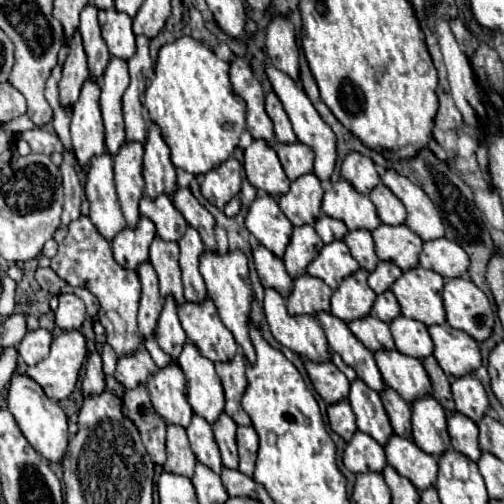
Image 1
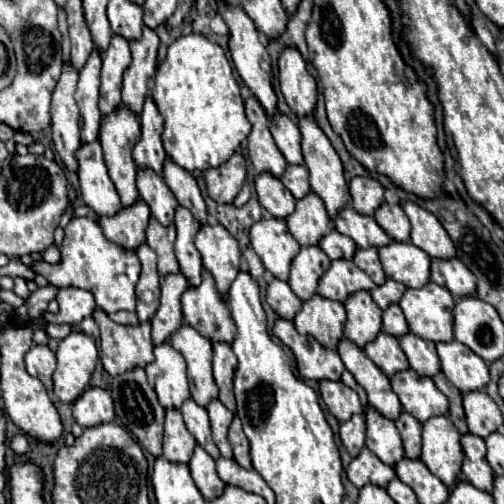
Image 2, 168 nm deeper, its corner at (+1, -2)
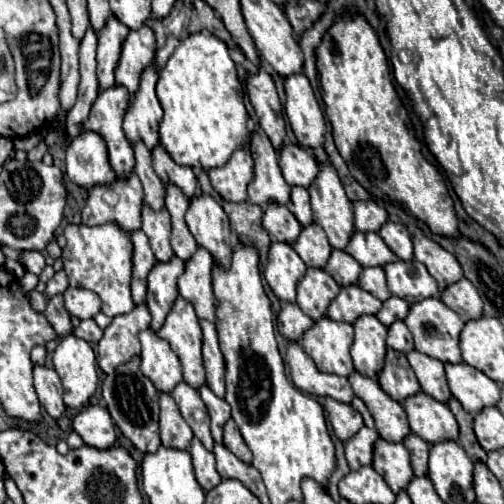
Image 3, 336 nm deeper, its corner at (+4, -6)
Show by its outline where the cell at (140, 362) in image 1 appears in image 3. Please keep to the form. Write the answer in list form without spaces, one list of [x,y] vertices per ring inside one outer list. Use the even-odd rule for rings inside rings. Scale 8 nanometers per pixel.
[[[138,304],[132,312],[116,316],[98,342],[98,366],[110,374],[116,366],[140,354],[138,332],[150,327],[151,314],[146,304]]]

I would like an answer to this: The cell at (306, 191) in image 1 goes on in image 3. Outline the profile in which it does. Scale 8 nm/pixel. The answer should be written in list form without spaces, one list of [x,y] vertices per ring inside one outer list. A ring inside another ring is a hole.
[[[310,224],[298,236],[294,250],[298,252],[298,256],[304,260],[304,264],[308,268],[320,268],[322,270],[324,264],[328,262],[332,246],[330,246],[324,230],[318,224]]]

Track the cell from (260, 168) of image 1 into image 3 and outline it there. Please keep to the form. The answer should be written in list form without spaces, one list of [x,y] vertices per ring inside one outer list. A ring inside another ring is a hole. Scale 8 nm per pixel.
[[[268,204],[262,218],[262,226],[272,236],[272,240],[286,244],[294,244],[296,236],[300,236],[302,232],[302,226],[294,218],[294,214],[286,206],[278,206],[278,204]]]

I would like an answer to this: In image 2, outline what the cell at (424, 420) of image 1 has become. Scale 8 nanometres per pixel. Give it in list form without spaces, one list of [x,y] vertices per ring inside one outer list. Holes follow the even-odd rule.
[[[431,416],[423,422],[423,448],[421,460],[427,468],[439,476],[449,488],[461,476],[463,450],[459,444],[459,432],[447,416]]]

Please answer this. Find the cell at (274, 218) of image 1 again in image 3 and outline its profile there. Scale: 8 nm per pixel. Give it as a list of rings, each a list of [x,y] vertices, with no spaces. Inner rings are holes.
[[[274,242],[268,250],[268,266],[264,278],[282,302],[296,302],[296,284],[306,272],[306,264],[290,244]]]

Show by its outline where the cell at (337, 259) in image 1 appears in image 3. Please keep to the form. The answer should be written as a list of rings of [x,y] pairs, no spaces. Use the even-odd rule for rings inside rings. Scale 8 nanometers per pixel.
[[[360,286],[340,288],[340,294],[328,308],[328,318],[336,322],[354,324],[364,314],[376,316],[380,304],[382,302],[378,298],[374,298],[370,292],[364,292]]]

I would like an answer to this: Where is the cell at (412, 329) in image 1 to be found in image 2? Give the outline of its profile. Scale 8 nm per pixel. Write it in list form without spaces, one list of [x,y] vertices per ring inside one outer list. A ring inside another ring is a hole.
[[[407,332],[407,334],[399,336],[399,346],[403,348],[403,352],[409,360],[409,366],[417,374],[433,376],[441,370],[439,356],[437,356],[437,350],[435,350],[435,342],[423,340],[423,338]]]

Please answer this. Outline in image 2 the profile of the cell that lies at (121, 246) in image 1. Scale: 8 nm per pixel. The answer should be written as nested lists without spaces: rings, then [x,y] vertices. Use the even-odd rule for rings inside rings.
[[[137,200],[129,208],[121,208],[111,218],[99,218],[103,234],[117,246],[125,250],[137,250],[145,242],[145,230],[149,224],[151,212],[145,202]]]

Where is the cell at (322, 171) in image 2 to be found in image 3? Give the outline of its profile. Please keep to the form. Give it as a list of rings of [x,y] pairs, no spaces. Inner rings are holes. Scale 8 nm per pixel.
[[[320,162],[320,174],[308,192],[316,224],[322,226],[332,248],[344,250],[354,232],[354,214],[352,202],[346,198],[336,170],[330,164]]]

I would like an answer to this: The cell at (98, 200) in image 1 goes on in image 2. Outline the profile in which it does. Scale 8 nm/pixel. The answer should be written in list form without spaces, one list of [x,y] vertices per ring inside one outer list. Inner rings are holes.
[[[99,142],[83,144],[77,150],[79,160],[79,184],[81,184],[81,196],[85,204],[97,214],[97,216],[115,216],[119,212],[121,202],[117,196],[117,190],[107,174],[107,166],[103,160],[103,150]]]

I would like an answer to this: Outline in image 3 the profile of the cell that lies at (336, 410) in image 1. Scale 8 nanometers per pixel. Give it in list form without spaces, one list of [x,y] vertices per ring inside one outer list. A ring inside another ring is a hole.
[[[362,428],[354,438],[350,438],[344,448],[346,448],[346,460],[352,470],[360,470],[362,466],[372,464],[372,444],[378,440],[378,432],[370,428]]]

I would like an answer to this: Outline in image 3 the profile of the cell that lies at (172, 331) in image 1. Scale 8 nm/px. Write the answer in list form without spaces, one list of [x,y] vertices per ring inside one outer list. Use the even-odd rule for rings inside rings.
[[[172,256],[168,262],[156,262],[154,268],[148,272],[148,290],[146,290],[146,304],[152,314],[152,330],[158,330],[164,324],[176,296],[176,280],[184,272],[184,262],[178,256]]]

